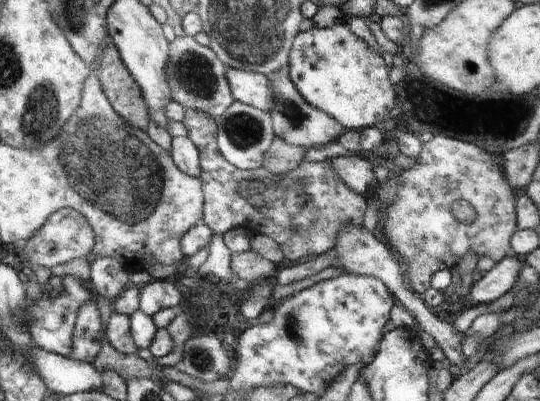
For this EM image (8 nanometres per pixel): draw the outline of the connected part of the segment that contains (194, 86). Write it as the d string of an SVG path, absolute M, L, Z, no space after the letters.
M186 34L176 37L171 43L171 59L167 63L167 79L170 81L174 99L186 109L206 111L215 118L220 117L235 99L226 81L226 66L208 46L196 42L194 36Z

